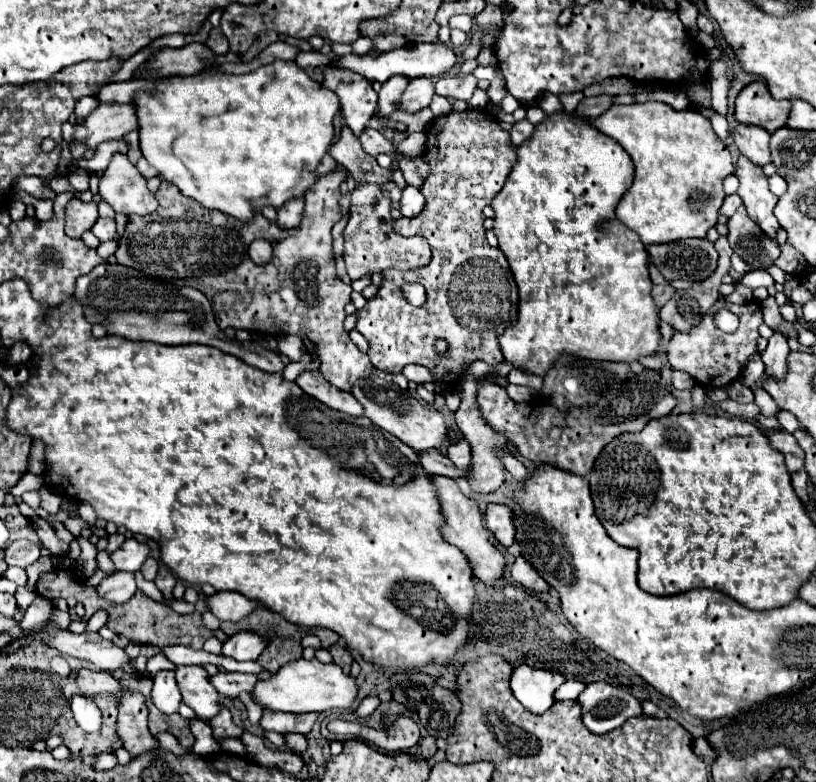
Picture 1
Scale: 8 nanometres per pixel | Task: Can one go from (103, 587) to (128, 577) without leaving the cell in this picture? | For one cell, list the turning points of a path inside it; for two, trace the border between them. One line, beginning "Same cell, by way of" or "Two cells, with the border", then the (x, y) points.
Same cell, by way of (115, 584)

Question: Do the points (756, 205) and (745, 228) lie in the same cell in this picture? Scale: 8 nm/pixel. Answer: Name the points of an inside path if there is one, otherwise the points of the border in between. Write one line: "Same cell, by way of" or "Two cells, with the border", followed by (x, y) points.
Two cells, with the border (746, 208), (748, 216), (760, 227), (761, 233), (764, 233), (765, 237), (770, 238), (770, 240), (777, 242)

